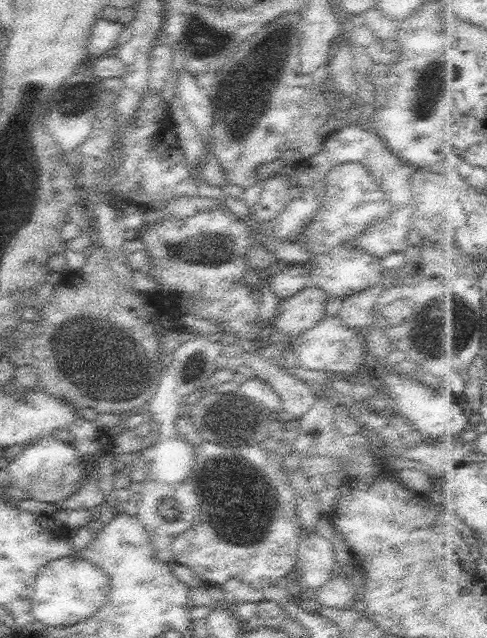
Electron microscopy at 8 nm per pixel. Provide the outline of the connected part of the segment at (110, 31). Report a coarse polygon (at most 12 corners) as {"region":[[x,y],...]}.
{"region":[[98,19],[90,33],[89,60],[113,54],[127,26]]}

